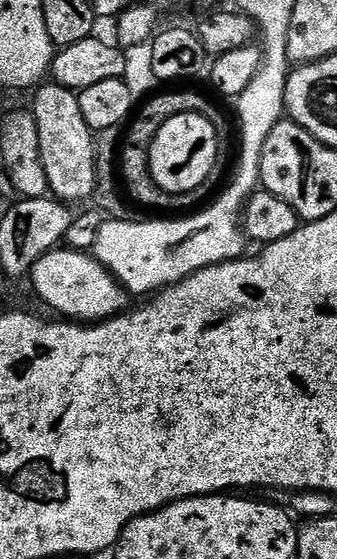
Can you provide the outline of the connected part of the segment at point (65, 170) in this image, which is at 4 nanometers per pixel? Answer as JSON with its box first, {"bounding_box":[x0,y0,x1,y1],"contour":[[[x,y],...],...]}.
{"bounding_box":[30,83,97,203],"contour":[[[55,83],[41,84],[35,93],[30,112],[38,127],[38,147],[51,196],[65,203],[89,200],[97,183],[96,139],[86,119],[82,119],[79,96]]]}

